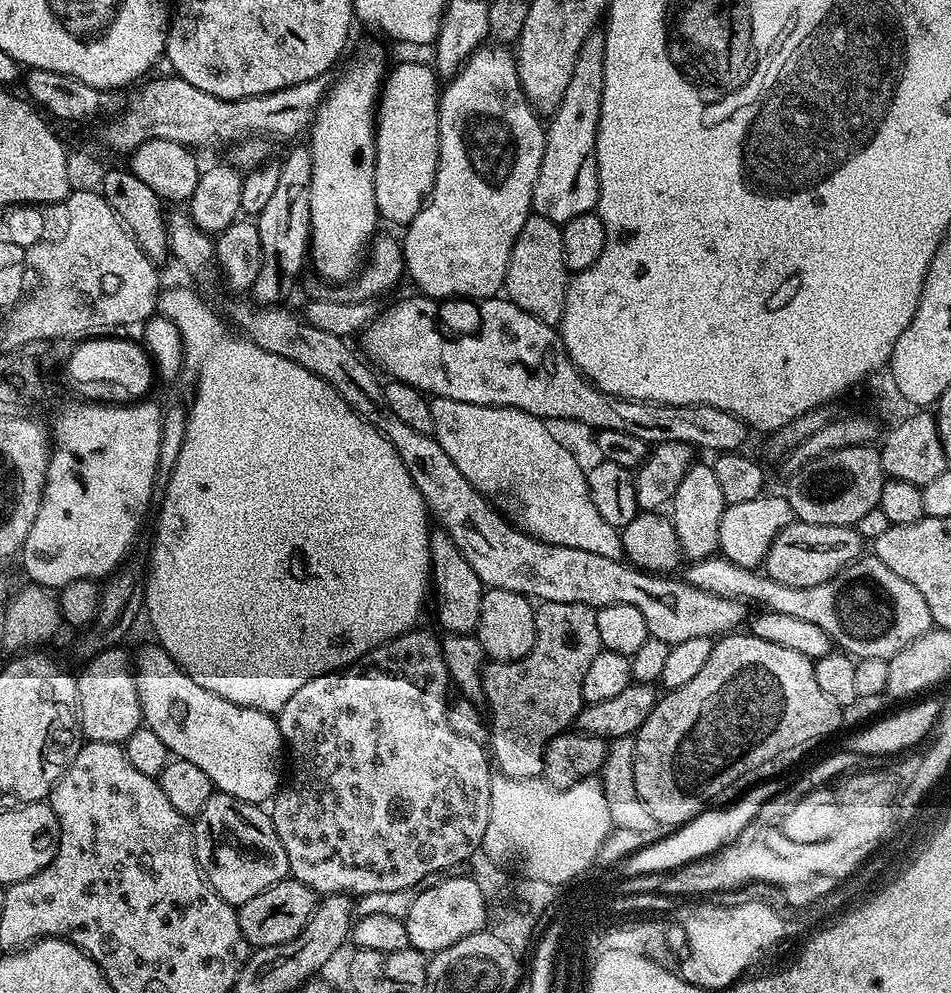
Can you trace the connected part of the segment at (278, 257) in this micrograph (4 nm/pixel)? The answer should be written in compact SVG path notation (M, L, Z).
M301 146L301 148L292 148L288 152L288 157L285 160L279 161L280 173L278 174L278 186L274 190L274 195L270 197L270 203L268 203L262 210L262 214L255 217L254 222L258 226L258 239L262 241L262 266L258 270L258 278L254 278L254 286L250 289L250 296L255 303L261 306L276 306L281 303L280 300L292 287L296 284L296 279L300 276L300 271L303 270L304 264L306 268L306 261L310 256L310 241L312 238L312 227L310 226L310 182L312 181L312 149L307 146Z

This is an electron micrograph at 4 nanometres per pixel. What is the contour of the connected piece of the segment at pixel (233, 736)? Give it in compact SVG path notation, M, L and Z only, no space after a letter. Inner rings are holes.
M151 643L134 656L143 723L154 730L154 734L158 734L158 739L175 759L194 762L194 766L206 770L206 778L210 778L215 791L230 794L242 802L267 805L280 791L286 776L286 745L280 733L279 719L273 713L238 706L210 690L202 690L202 686L198 686L194 678L187 676L172 661L165 648L161 648L159 643Z

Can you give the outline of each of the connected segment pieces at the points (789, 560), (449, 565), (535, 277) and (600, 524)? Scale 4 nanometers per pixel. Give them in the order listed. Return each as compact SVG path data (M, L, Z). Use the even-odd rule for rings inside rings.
M793 522L774 538L762 568L774 582L782 582L782 586L818 586L834 578L855 560L861 559L865 551L863 548L866 548L866 540L859 535L855 527Z
M436 530L428 537L428 559L430 561L430 580L434 585L434 600L440 606L440 624L448 632L459 638L468 638L475 633L484 601L485 587L474 574L470 562L462 558L462 550L454 546L454 542L443 530Z
M535 214L529 215L510 254L503 286L507 299L526 310L526 314L534 314L534 318L556 326L564 316L569 279L570 273L562 254L561 225Z
M435 397L431 401L434 414L434 435L436 441L446 450L450 462L458 466L466 482L482 495L495 498L507 492L516 492L517 514L515 523L521 532L535 540L554 546L566 546L574 550L586 550L602 554L602 558L624 560L624 547L620 537L621 529L610 526L594 506L590 498L590 486L585 465L576 461L576 456L551 432L549 425L534 414L526 414L517 408L495 408L485 404L458 402L454 398Z

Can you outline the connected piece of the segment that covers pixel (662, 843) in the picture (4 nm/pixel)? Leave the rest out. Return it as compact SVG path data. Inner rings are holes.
M760 784L757 788L750 789L737 804L732 804L729 808L722 809L721 812L712 812L713 810L701 812L694 819L673 829L671 831L673 833L666 838L647 843L624 860L620 866L624 872L622 874L625 877L636 877L638 874L668 872L682 868L692 863L693 860L704 859L705 856L719 852L727 844L733 844L736 841L738 834L742 834L742 830L746 830L746 826L750 826L756 819L758 810L762 810L762 806L767 800L777 795L777 792L778 788L772 784Z

